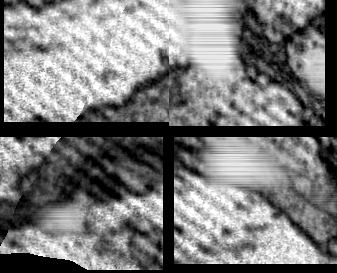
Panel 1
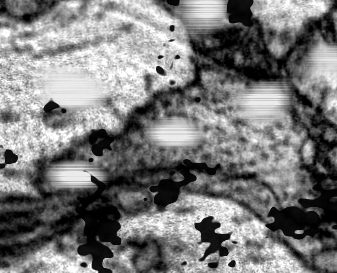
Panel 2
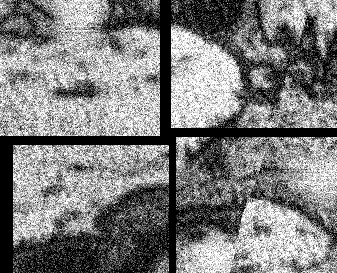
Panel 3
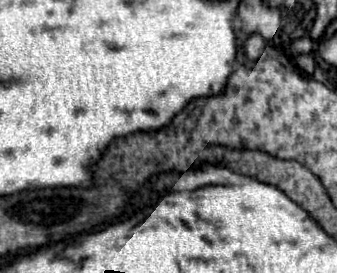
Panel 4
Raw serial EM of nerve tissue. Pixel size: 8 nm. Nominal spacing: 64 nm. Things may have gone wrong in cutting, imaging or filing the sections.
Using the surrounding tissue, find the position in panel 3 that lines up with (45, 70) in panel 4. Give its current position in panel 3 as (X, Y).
(36, 116)

